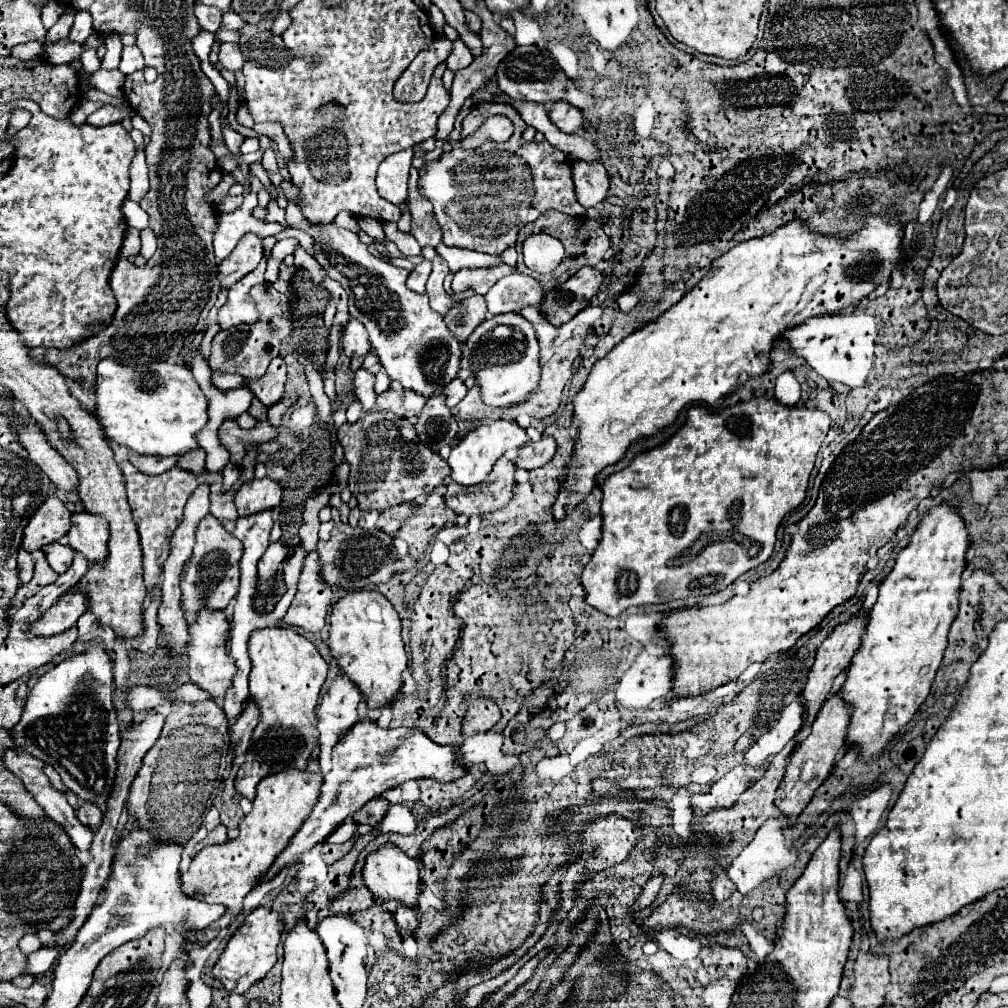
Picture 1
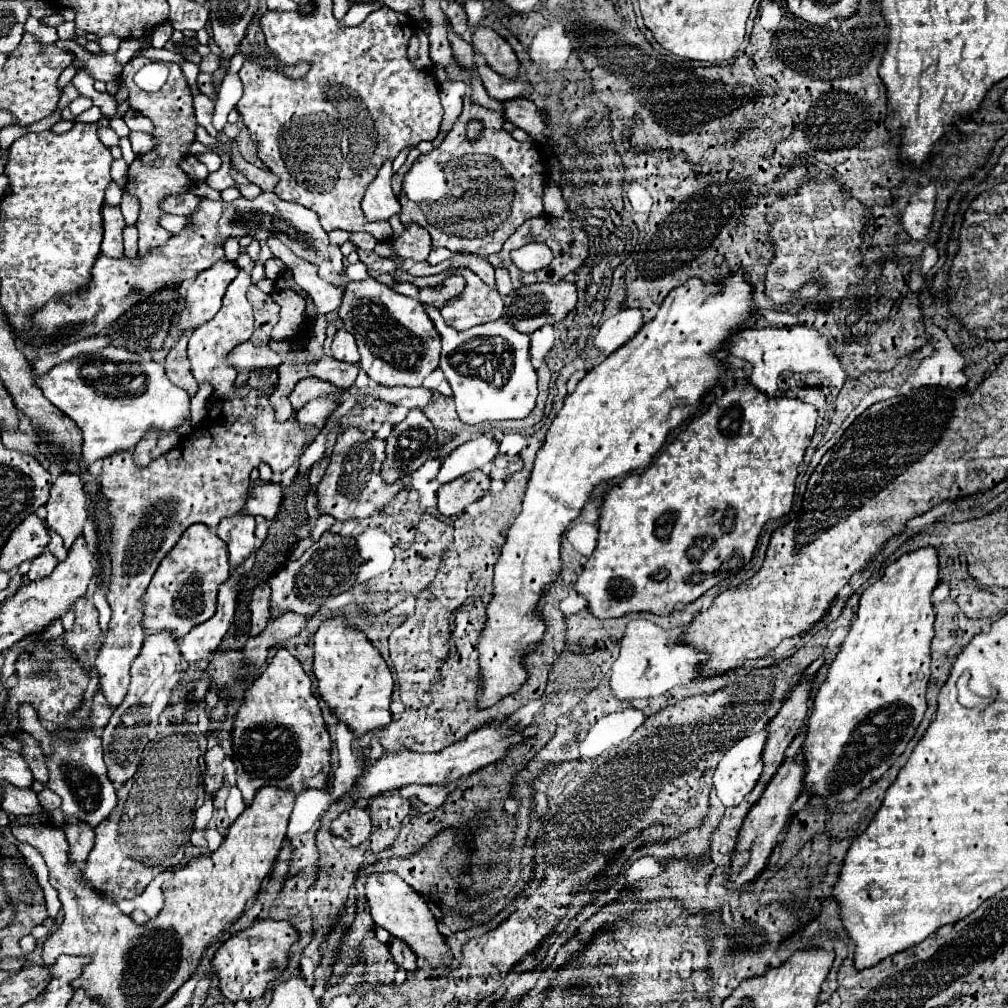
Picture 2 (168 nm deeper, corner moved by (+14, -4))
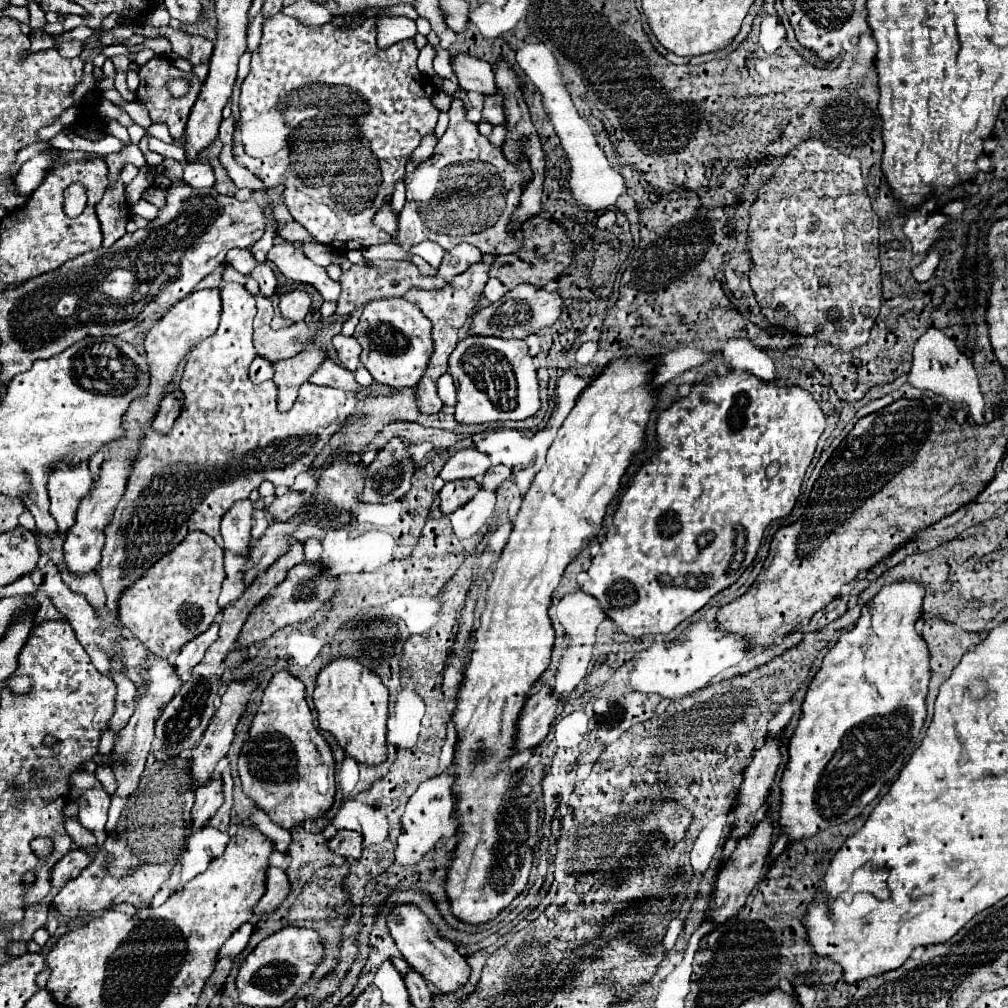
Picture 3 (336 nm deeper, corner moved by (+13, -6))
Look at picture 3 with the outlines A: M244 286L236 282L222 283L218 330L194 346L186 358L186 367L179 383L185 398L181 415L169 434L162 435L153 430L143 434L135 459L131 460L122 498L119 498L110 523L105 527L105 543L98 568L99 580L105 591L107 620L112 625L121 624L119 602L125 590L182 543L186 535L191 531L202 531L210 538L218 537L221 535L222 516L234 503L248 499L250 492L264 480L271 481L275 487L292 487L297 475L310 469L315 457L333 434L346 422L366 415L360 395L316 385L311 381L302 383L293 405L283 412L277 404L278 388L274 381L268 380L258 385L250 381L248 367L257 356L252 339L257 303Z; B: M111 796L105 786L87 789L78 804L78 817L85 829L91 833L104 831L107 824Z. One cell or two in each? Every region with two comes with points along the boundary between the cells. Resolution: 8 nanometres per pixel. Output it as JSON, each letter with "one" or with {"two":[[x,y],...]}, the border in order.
{"A":"one","B":"one"}

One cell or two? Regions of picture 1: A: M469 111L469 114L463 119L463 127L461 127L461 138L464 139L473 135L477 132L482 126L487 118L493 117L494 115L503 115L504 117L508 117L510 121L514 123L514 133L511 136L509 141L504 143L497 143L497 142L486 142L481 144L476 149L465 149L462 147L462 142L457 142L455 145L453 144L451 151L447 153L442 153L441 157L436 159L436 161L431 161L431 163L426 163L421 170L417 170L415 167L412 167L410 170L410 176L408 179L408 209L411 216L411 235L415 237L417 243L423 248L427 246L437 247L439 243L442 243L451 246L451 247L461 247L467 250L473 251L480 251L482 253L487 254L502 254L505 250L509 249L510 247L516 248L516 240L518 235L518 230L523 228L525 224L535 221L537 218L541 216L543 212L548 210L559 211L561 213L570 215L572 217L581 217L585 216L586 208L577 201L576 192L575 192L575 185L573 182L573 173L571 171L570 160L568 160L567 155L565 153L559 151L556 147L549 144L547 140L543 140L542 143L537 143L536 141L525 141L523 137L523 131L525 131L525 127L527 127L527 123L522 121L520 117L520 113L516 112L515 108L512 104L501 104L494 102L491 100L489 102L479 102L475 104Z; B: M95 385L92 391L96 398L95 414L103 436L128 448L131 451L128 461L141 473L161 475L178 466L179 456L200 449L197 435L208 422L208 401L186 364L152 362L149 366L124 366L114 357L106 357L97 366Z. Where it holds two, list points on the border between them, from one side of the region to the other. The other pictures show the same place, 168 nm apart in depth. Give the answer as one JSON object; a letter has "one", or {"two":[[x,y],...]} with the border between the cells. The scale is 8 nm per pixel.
{"A":{"two":[[418,171],[417,188],[432,206],[432,212],[440,229],[442,241]]},"B":{"two":[[131,451],[141,454],[178,456]]}}

